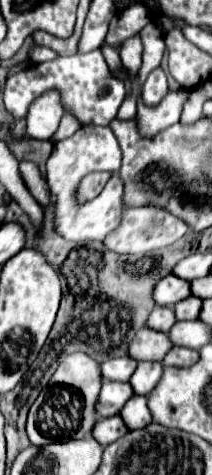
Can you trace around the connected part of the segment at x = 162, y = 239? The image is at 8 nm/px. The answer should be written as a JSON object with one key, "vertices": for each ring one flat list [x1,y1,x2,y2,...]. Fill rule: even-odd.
{"vertices":[[126,208,122,224,118,226,116,232,112,232,106,238,104,244,106,244,106,248,110,248,112,252,118,252,118,254,140,254,140,256,144,256,152,250,160,250,160,248,174,244,186,232,188,232,188,226,182,224,180,218,172,216,166,210,160,210,160,208]]}

